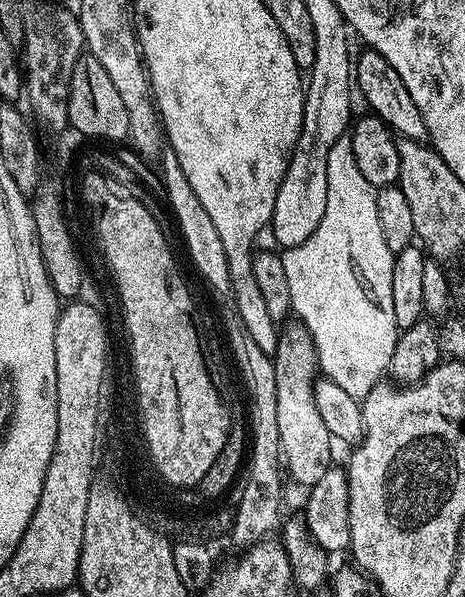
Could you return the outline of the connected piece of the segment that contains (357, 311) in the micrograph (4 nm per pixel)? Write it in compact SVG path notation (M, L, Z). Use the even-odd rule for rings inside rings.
M349 135L336 139L327 155L327 207L322 222L305 242L286 248L280 256L286 272L284 288L289 291L288 304L294 314L301 316L298 317L300 324L313 336L320 372L324 376L326 373L344 396L368 398L373 388L382 384L384 377L381 376L390 372L399 334L391 300L395 254L383 239L383 227L379 227L377 189L359 171Z

